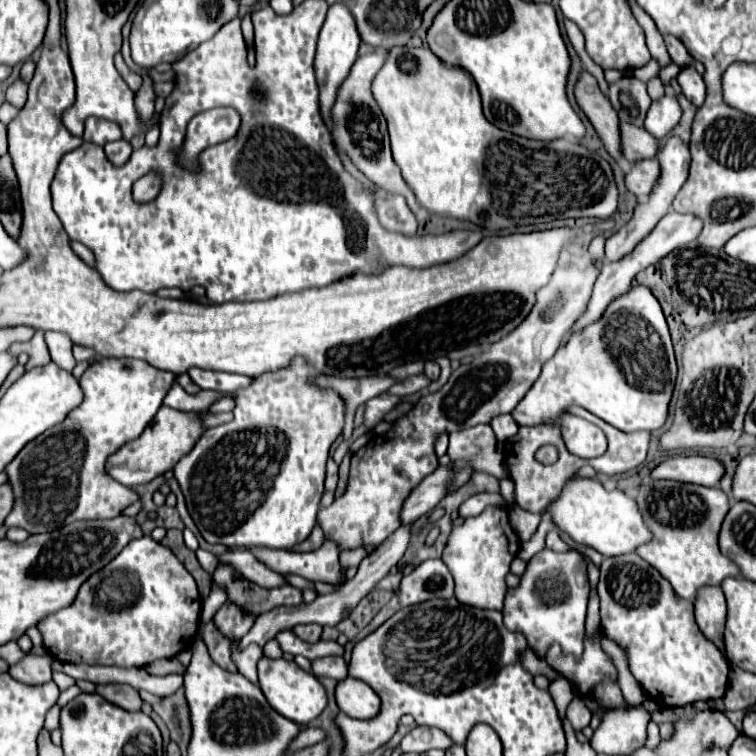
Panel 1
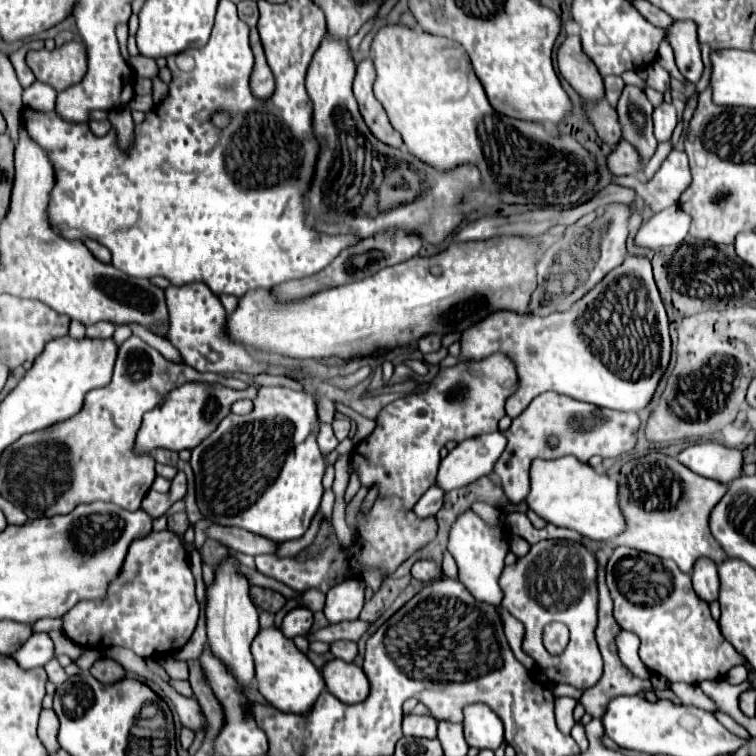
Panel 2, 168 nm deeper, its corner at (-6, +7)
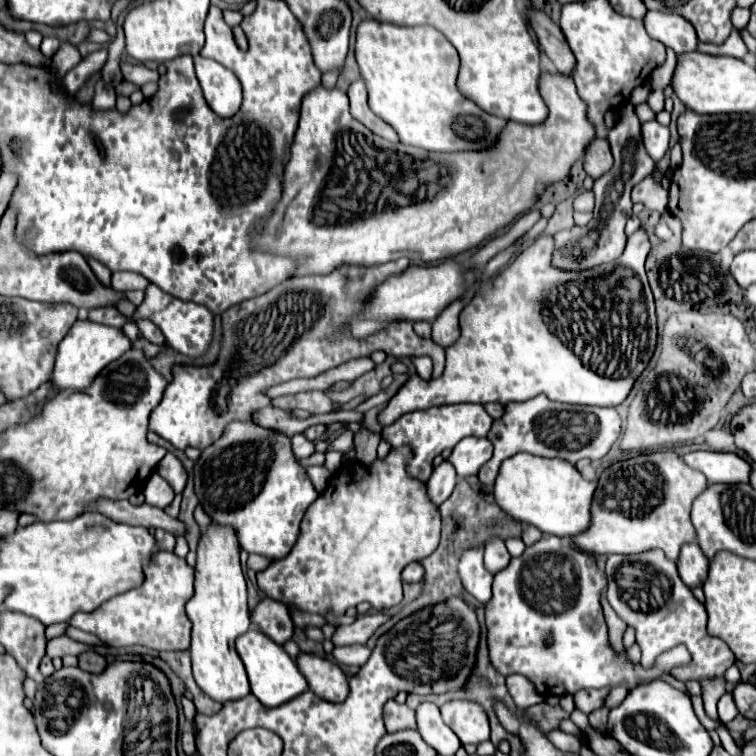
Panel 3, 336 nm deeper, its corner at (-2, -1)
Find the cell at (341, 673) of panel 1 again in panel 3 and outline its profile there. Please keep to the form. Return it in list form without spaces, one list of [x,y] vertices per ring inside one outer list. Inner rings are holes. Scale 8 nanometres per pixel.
[[[341,646],[341,648],[335,648],[333,650],[333,656],[339,664],[347,664],[347,666],[363,666],[369,656],[371,656],[371,650],[367,646]]]

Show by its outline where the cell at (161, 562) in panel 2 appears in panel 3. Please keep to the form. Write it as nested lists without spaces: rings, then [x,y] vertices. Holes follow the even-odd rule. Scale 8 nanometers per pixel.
[[[153,550],[151,558],[143,566],[143,572],[145,580],[141,586],[107,600],[95,612],[77,612],[69,624],[99,636],[113,648],[139,644],[155,652],[189,650],[191,620],[185,614],[185,602],[193,596],[193,568],[173,552]]]

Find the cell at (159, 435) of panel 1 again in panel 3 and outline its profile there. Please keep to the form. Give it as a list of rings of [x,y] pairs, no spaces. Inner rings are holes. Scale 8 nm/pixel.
[[[399,258],[387,264],[375,264],[375,266],[351,266],[341,264],[329,274],[311,274],[311,276],[295,276],[289,278],[285,284],[255,296],[253,300],[245,300],[221,314],[223,322],[223,348],[221,358],[215,366],[209,368],[173,368],[173,382],[165,388],[163,400],[159,406],[151,412],[149,418],[149,430],[159,434],[161,438],[169,440],[177,450],[185,448],[199,448],[205,450],[217,436],[221,436],[223,428],[231,420],[249,420],[249,414],[253,410],[259,410],[263,406],[269,406],[271,400],[263,396],[265,388],[271,388],[275,384],[293,380],[293,378],[315,378],[331,368],[337,368],[349,360],[355,358],[369,358],[373,352],[381,350],[387,356],[395,358],[411,358],[411,356],[431,356],[435,362],[435,376],[441,376],[445,366],[445,352],[439,348],[433,340],[419,338],[413,332],[411,324],[397,324],[397,328],[389,328],[389,332],[379,332],[377,336],[369,336],[369,340],[341,340],[341,344],[325,344],[325,332],[329,332],[329,324],[333,320],[339,320],[345,316],[345,312],[353,312],[365,296],[373,290],[375,284],[385,280],[391,274],[403,272],[409,266],[407,258]]]

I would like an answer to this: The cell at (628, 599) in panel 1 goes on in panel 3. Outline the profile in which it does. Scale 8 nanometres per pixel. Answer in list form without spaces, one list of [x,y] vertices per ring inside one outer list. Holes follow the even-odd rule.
[[[645,552],[633,556],[609,556],[607,560],[607,600],[617,616],[631,628],[635,628],[637,644],[643,652],[641,664],[643,668],[651,668],[657,656],[663,652],[683,644],[689,654],[691,662],[677,666],[671,670],[681,682],[687,680],[715,680],[725,674],[729,666],[735,664],[735,656],[729,646],[709,636],[707,632],[707,612],[705,606],[693,596],[693,592],[681,582],[677,566],[665,558],[663,552]]]

